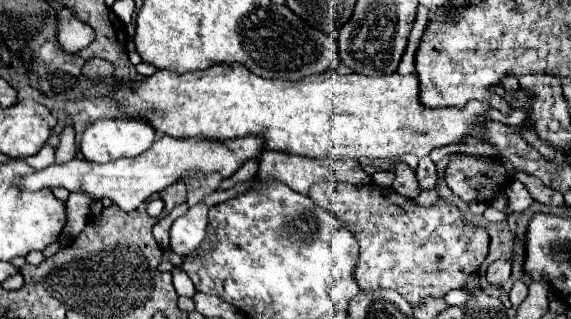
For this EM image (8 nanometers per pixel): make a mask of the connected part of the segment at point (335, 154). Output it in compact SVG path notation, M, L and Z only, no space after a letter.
M217 64L207 70L197 72L173 72L157 70L143 82L129 82L115 90L115 98L125 108L127 116L145 118L151 126L173 138L209 138L217 142L227 142L245 136L261 136L263 150L279 150L307 158L401 158L405 154L415 154L419 158L429 156L429 152L449 146L463 144L463 138L473 136L485 140L485 114L491 110L489 104L469 102L463 108L425 108L419 100L417 74L401 76L399 72L381 76L339 76L335 72L325 72L317 76L307 76L297 82L287 80L265 80L251 74L241 64Z

